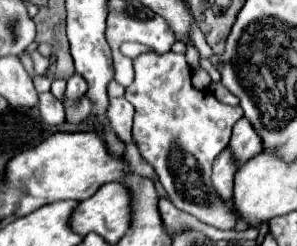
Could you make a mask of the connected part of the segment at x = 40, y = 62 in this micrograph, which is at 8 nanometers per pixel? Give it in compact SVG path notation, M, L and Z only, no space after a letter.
M32 50L30 52L30 58L32 58L32 62L34 62L34 74L46 74L48 72L48 68L50 68L50 58L46 58L46 56L42 56L38 50Z

